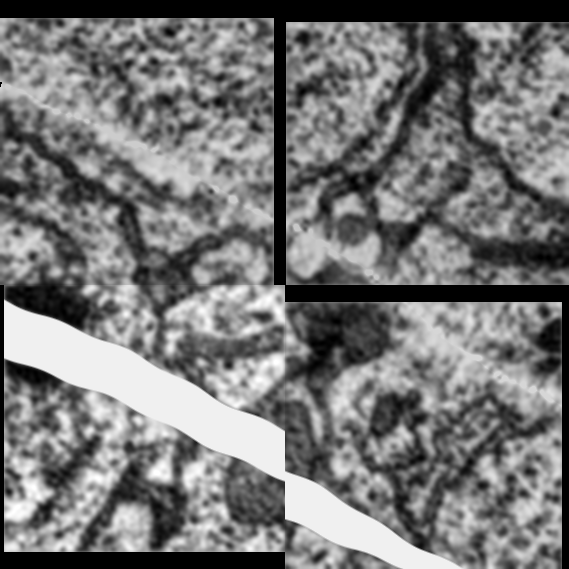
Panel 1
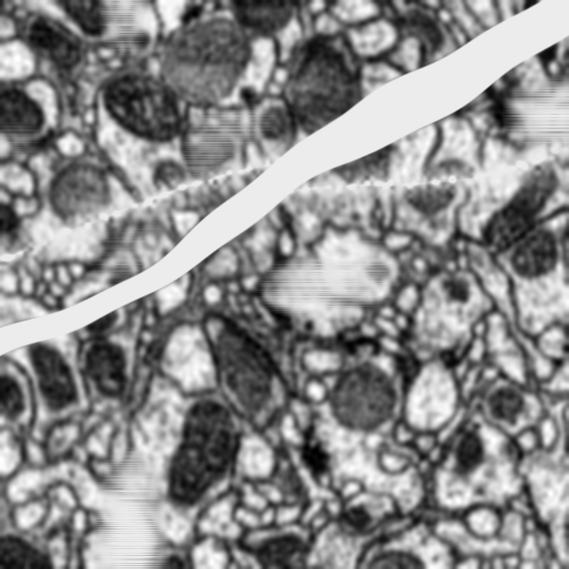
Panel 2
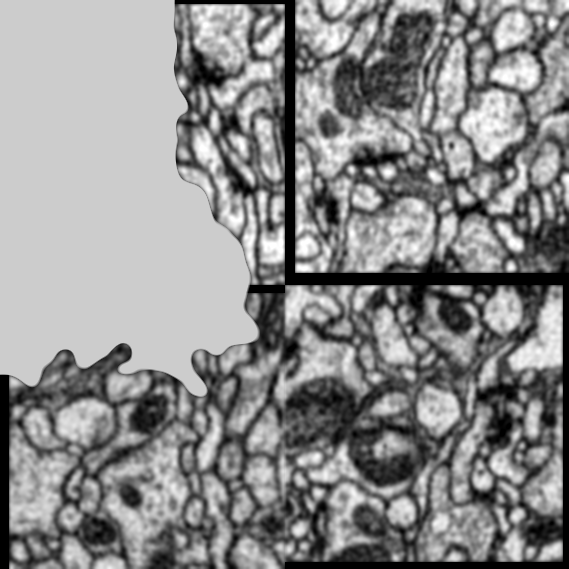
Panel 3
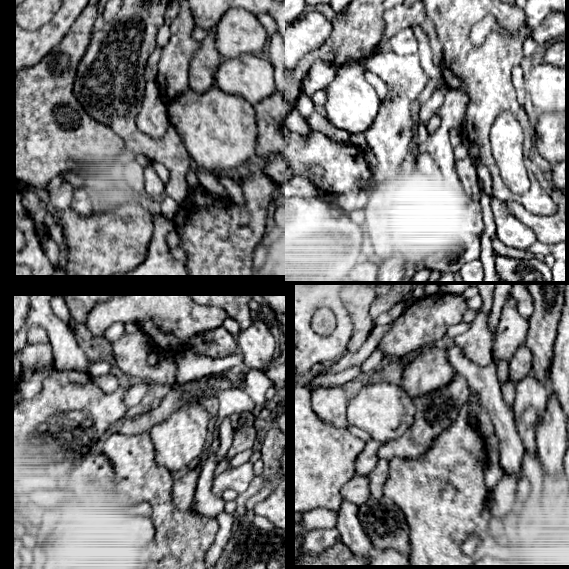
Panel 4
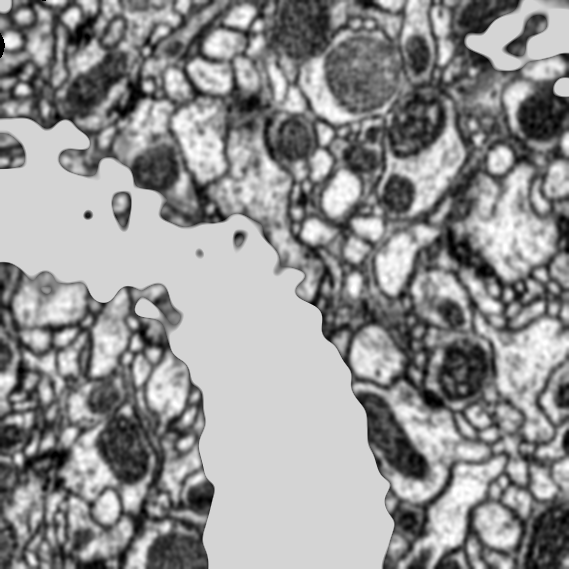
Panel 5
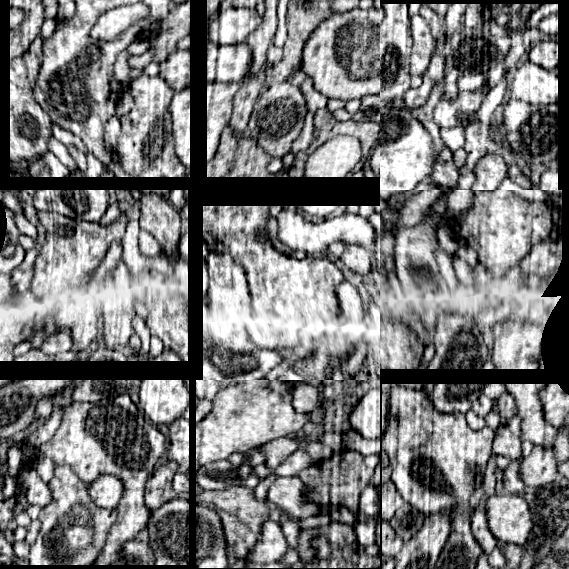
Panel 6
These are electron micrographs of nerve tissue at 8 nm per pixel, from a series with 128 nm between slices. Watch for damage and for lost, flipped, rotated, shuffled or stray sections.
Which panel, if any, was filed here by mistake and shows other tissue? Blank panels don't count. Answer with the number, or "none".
1

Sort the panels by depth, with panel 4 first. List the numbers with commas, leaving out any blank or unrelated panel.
4, 3, 6, 5, 2

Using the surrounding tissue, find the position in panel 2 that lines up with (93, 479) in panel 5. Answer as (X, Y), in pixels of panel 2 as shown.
(493, 493)

